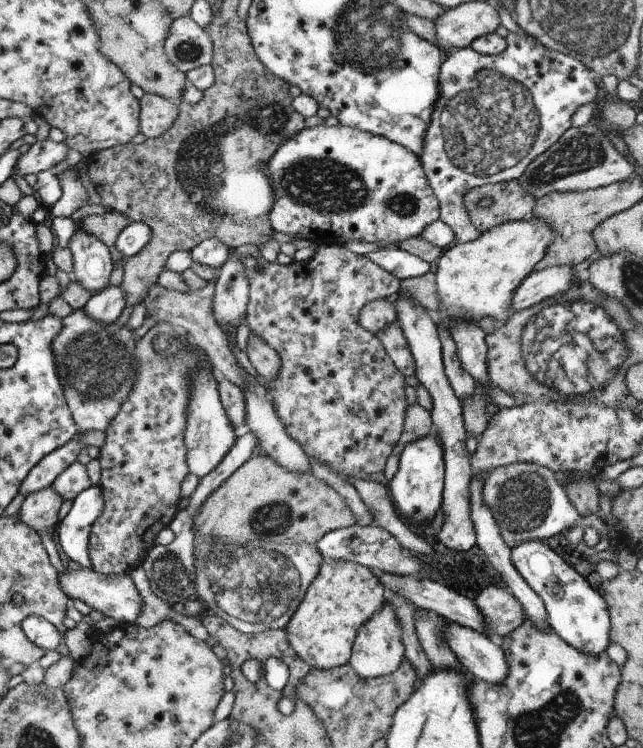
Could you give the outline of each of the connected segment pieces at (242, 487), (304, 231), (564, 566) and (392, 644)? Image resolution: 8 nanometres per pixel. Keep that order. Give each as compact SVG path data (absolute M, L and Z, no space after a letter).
M270 456L250 457L228 480L225 480L200 506L196 514L194 534L197 541L210 542L212 539L224 540L225 543L243 545L254 540L298 545L315 544L325 534L336 529L356 525L356 518L349 509L346 500L337 490L327 485L313 474L298 474L282 468Z
M340 123L302 129L270 156L268 172L274 191L274 204L268 215L273 231L300 236L317 245L345 245L353 238L367 243L402 242L422 235L426 226L440 218L438 198L416 154L387 138Z
M527 540L511 546L512 564L524 582L544 602L549 626L568 645L584 654L602 654L610 645L611 622L609 610L599 591L557 552L541 540Z
M387 601L374 616L364 622L355 635L349 665L364 678L378 678L392 674L405 659L405 648L402 644L402 630L398 626L398 618L394 614L392 604Z

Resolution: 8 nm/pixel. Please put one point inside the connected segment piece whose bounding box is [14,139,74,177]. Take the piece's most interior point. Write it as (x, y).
(43, 155)

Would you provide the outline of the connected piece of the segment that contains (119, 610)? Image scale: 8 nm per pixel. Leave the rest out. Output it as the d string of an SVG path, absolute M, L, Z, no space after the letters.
M66 568L61 573L61 587L68 598L76 598L101 612L105 617L110 616L122 625L133 625L137 622L141 610L144 608L140 591L131 575L105 575L101 572L88 569L72 570Z

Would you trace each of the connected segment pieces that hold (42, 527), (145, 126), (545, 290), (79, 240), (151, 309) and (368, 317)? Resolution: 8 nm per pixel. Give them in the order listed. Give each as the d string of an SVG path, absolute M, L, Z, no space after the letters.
M50 487L40 493L28 494L18 515L26 526L38 532L51 532L58 525L58 512L62 503L61 494Z
M144 93L141 100L141 130L146 138L160 137L177 120L178 108L158 94Z
M566 264L532 271L514 292L512 312L530 308L546 298L554 298L556 294L566 292L576 278L572 267Z
M77 224L68 247L73 251L73 273L76 282L92 293L106 288L113 270L108 246L92 234L84 232Z
M210 282L202 288L202 290L189 290L186 292L180 292L180 290L172 290L172 288L164 288L160 283L153 285L149 289L148 296L144 298L144 304L146 307L146 318L144 324L134 330L135 340L140 340L145 336L146 332L150 328L154 328L156 324L168 324L175 326L180 330L184 330L188 335L187 340L194 344L196 347L200 347L205 351L208 356L208 360L211 362L213 367L214 375L218 378L219 373L222 373L226 380L234 382L240 390L246 390L248 386L248 380L246 380L246 374L244 369L236 361L234 353L232 353L226 338L226 334L213 315L213 298L214 298L214 282Z
M382 298L365 304L360 309L358 320L366 330L377 334L397 321L394 301L391 298Z

